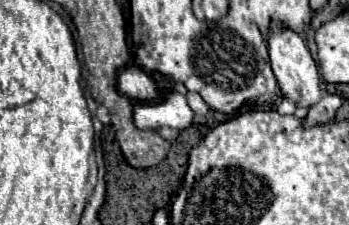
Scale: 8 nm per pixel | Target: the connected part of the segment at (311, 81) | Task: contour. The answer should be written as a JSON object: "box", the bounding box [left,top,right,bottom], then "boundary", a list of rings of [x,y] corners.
{"box":[268,20,320,106],"boundary":[[[278,20],[270,22],[270,38],[268,38],[268,52],[270,52],[270,64],[274,70],[274,76],[278,80],[278,86],[282,94],[290,100],[294,100],[298,106],[314,106],[320,100],[320,76],[318,66],[304,42],[304,38],[294,32],[292,28],[282,26]]]}

